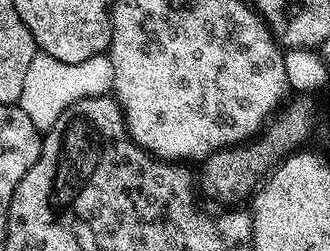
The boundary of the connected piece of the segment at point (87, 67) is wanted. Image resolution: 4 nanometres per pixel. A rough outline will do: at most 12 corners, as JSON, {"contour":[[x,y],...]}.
{"contour":[[38,52],[21,110],[48,131],[79,99],[113,88],[108,56]]}

